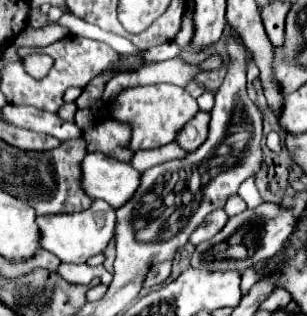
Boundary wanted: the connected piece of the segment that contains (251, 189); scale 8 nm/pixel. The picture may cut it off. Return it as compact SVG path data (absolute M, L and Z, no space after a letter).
M254 177L246 179L246 181L240 185L240 189L238 189L238 195L240 195L240 197L246 201L248 209L254 209L256 205L264 203L264 199L260 197L260 193L258 193L258 189L256 189L256 185L254 185Z

